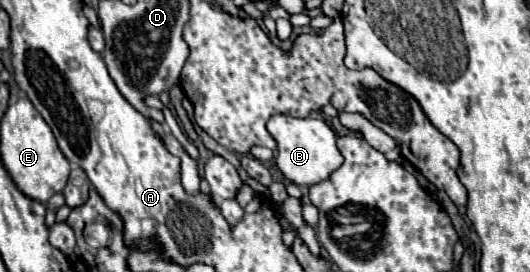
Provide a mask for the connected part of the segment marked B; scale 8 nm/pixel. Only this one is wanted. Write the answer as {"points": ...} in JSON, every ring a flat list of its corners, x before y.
{"points":[[285,114,271,116,267,122,269,134,277,142,277,168,283,172,283,176,295,184,313,186,325,178,329,178,331,172,335,172,343,164,343,156,335,146,335,132,325,124,325,120,319,118,293,118]]}

